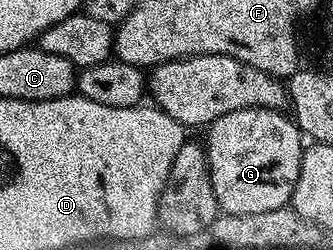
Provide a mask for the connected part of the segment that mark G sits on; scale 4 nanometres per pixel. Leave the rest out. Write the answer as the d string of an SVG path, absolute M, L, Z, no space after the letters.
M266 107L235 109L235 113L227 113L209 124L204 135L203 146L209 162L211 185L215 189L218 208L224 214L271 213L271 209L290 206L295 181L299 181L303 136L288 114Z

